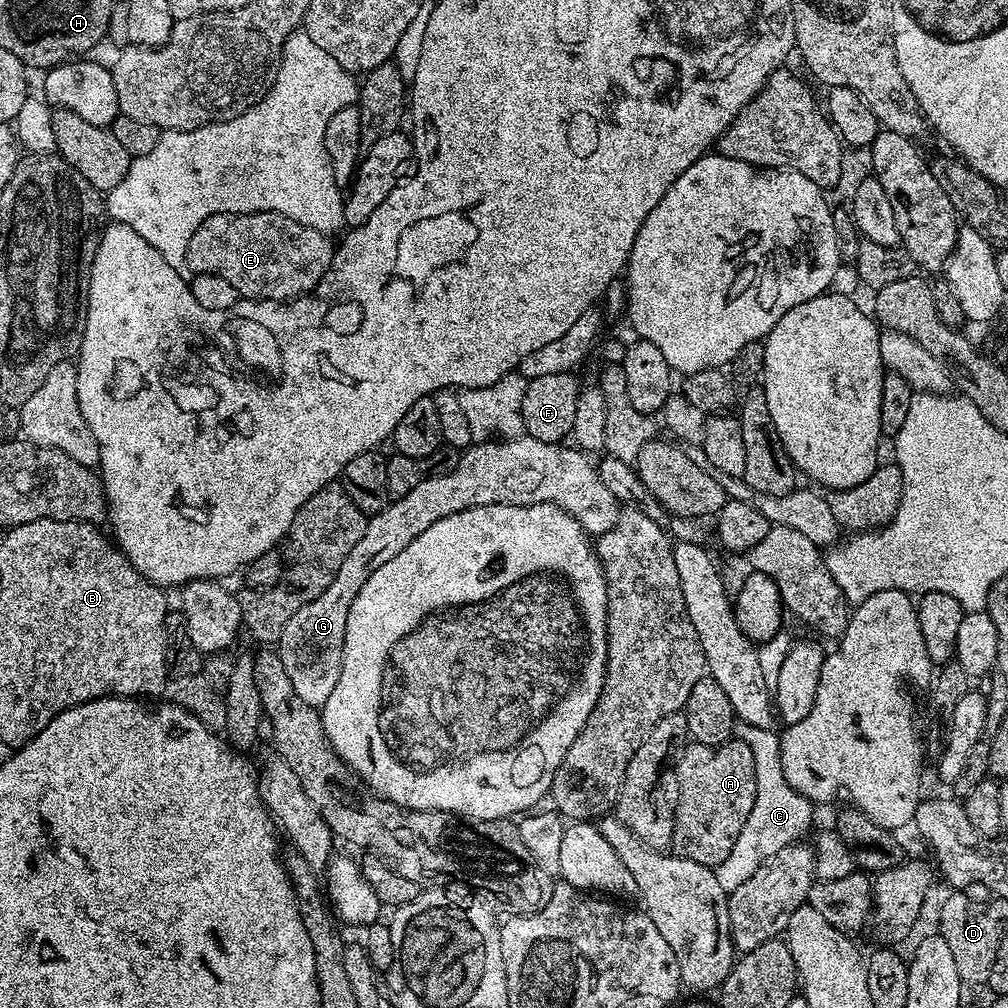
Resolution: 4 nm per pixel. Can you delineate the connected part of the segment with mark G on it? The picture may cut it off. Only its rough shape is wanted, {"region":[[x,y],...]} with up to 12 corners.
{"region":[[476,442],[369,519],[282,630],[294,694],[323,709],[366,578],[422,530],[491,504],[556,504],[598,538],[621,501],[567,443]]}

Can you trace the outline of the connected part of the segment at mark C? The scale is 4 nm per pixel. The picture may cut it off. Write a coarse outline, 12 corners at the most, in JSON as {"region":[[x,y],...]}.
{"region":[[764,780],[754,810],[716,869],[738,890],[760,864],[797,843],[814,805]]}

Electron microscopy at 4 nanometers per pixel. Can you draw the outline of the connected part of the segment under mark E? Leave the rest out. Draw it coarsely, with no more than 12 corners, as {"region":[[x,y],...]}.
{"region":[[277,212],[194,230],[189,273],[287,302],[332,265],[325,233]]}

